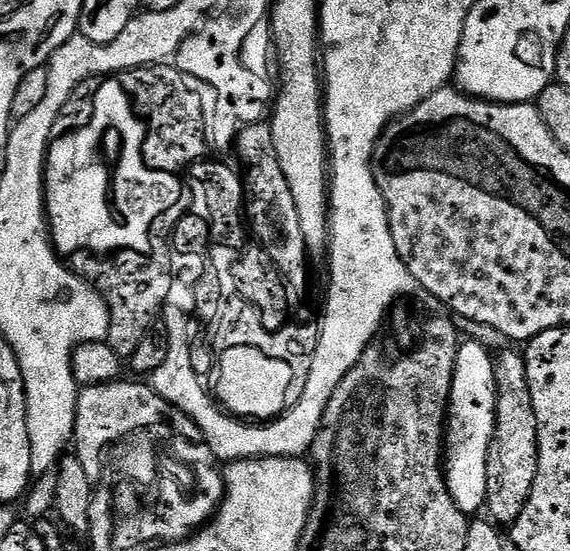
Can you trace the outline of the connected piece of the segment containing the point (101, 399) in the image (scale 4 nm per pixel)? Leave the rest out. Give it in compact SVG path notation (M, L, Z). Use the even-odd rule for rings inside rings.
M116 381L113 383L93 385L92 387L84 387L79 392L77 409L75 410L73 453L81 461L81 465L85 465L85 473L87 473L93 481L99 479L99 458L102 460L108 449L115 444L122 444L124 439L134 434L135 431L145 430L147 428L152 429L159 423L166 423L172 428L176 435L180 435L183 438L199 441L202 440L203 437L199 426L197 426L184 411L178 411L177 408L166 403L166 401L156 393L154 387L143 381L135 381L139 383L123 382L124 381Z

